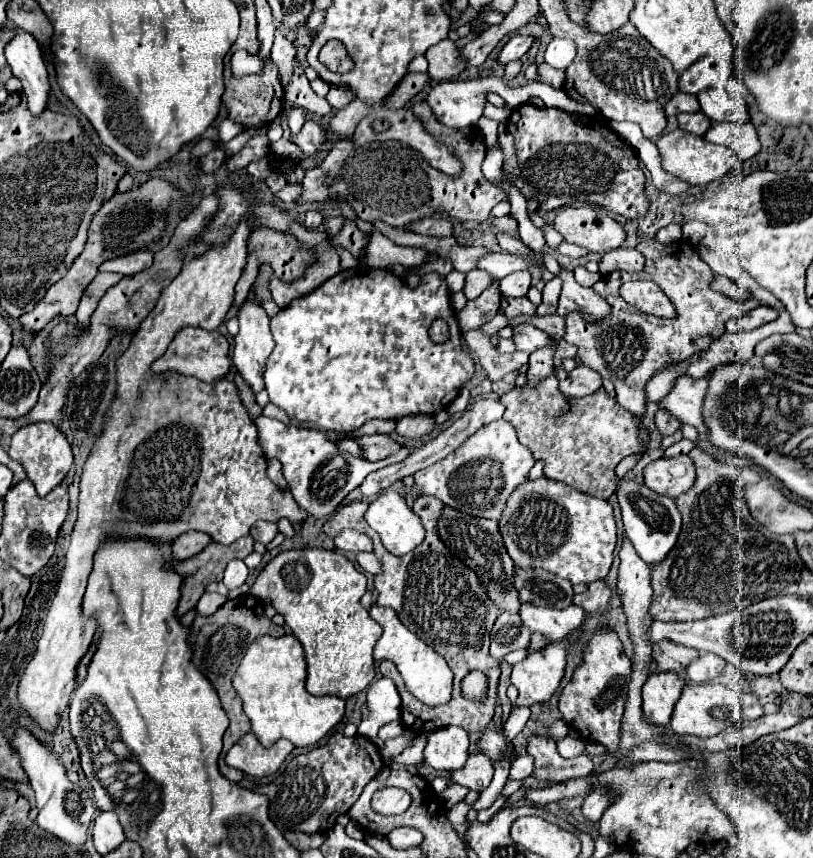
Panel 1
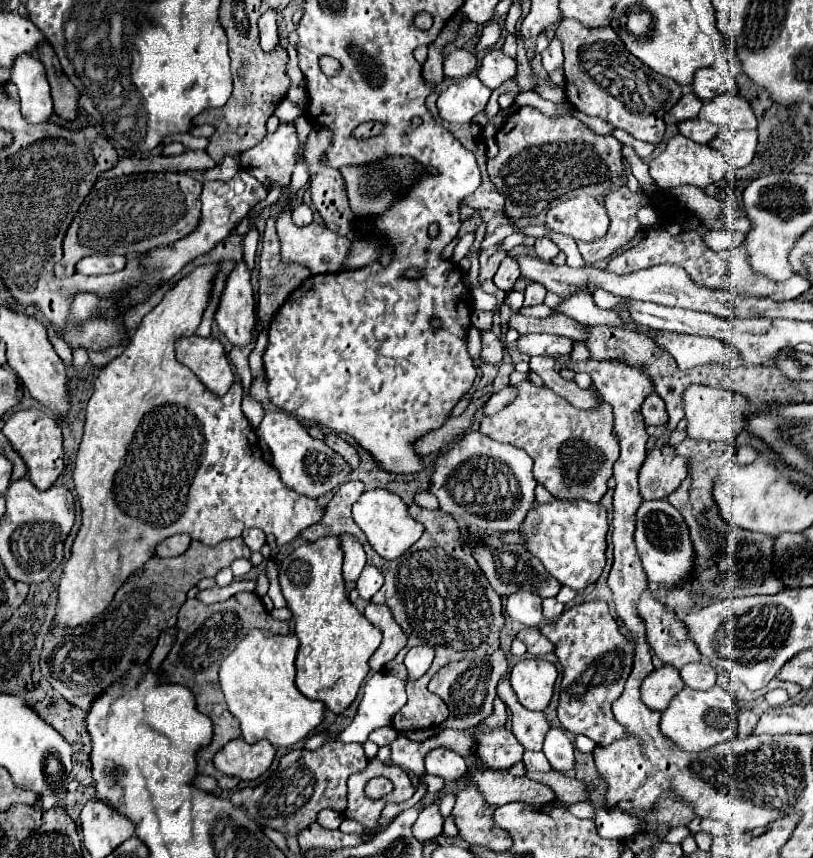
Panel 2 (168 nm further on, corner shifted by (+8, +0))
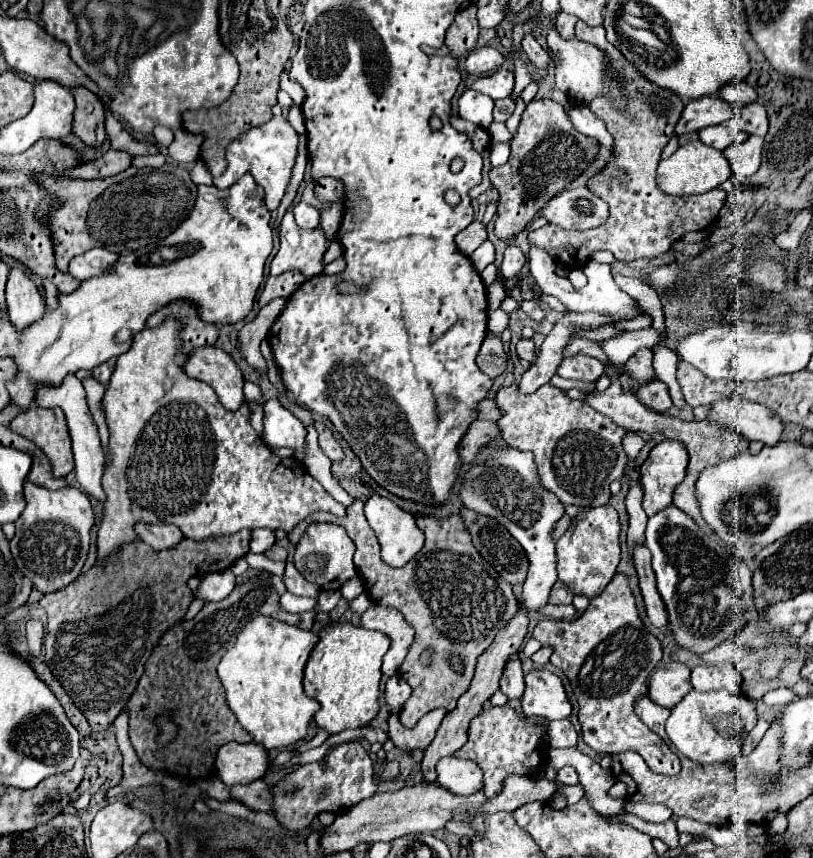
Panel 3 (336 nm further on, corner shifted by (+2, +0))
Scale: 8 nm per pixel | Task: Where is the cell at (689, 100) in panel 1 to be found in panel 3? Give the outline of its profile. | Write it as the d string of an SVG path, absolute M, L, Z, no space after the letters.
M701 97L701 99L693 99L685 105L681 119L675 127L675 133L691 133L709 125L719 125L723 121L727 121L733 115L731 107L727 101L719 99L719 97Z

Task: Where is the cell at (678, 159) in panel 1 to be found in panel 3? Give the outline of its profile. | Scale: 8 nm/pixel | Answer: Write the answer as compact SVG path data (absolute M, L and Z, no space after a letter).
M699 139L689 141L687 145L679 147L669 159L663 159L657 167L657 185L669 195L699 195L707 193L721 183L725 183L733 175L727 157L721 151L715 151L703 145Z

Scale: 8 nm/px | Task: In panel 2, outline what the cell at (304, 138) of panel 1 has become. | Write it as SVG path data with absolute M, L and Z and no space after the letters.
M281 123L275 133L263 137L261 143L239 155L241 169L249 171L263 187L287 187L295 169L297 133L291 123Z

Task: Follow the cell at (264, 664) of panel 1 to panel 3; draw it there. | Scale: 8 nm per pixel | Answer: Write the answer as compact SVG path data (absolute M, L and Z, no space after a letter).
M259 617L247 623L237 643L217 665L217 675L225 687L227 703L243 729L265 749L291 747L307 735L313 715L321 705L307 697L301 685L305 661L317 643L313 631L303 631L277 619Z

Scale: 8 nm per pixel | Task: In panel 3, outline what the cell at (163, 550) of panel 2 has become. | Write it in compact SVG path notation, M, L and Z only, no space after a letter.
M137 525L137 533L155 551L171 549L183 539L183 533L175 525Z

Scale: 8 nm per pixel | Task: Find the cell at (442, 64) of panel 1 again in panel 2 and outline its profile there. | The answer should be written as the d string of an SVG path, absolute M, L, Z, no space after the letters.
M457 49L453 51L451 55L445 55L445 65L443 65L443 71L445 71L445 77L453 77L453 79L461 79L469 73L475 71L479 59L475 53L469 53L469 51L463 51L463 49Z

